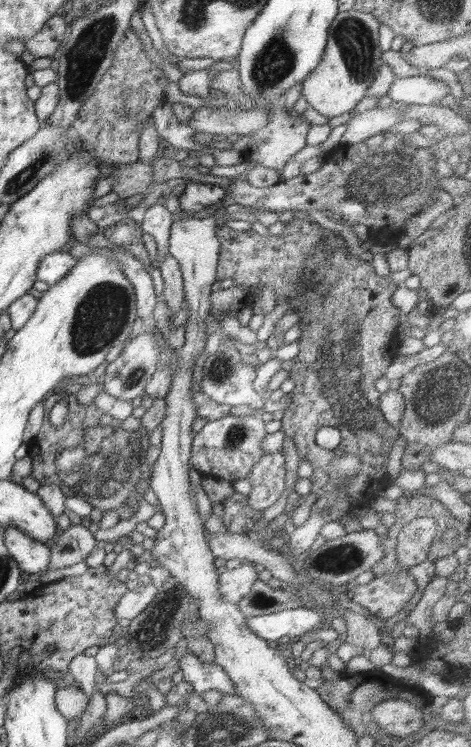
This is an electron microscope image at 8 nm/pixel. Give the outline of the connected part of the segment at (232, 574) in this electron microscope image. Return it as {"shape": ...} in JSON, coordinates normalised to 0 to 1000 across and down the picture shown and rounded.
{"shape":[[[516,751],[510,758],[497,762],[480,762],[467,768],[465,793],[473,803],[490,809],[503,809],[520,801],[535,790],[535,784],[548,775],[550,759],[535,752]]]}

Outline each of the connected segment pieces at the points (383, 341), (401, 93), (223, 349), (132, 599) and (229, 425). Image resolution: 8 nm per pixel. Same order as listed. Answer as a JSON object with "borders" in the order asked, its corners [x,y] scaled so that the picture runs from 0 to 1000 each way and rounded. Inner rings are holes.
{"borders":[[[[624,290],[611,299],[611,311],[603,315],[552,315],[537,307],[503,309],[476,301],[459,303],[459,317],[467,320],[469,327],[461,378],[493,373],[501,383],[522,383],[533,388],[577,386],[590,407],[590,422],[597,420],[592,411],[611,406],[614,415],[607,418],[626,416],[639,423],[635,434],[641,436],[641,448],[633,454],[637,470],[628,475],[614,503],[626,511],[620,522],[622,535],[601,557],[597,576],[626,592],[641,616],[652,616],[667,625],[656,640],[660,659],[677,665],[699,652],[707,652],[711,645],[696,643],[696,627],[705,624],[705,618],[730,608],[756,608],[773,625],[786,621],[796,627],[777,629],[771,625],[762,632],[777,645],[769,653],[769,672],[790,669],[824,644],[822,612],[811,609],[813,590],[830,588],[837,592],[845,586],[845,574],[826,570],[813,560],[805,546],[809,527],[794,518],[798,509],[815,503],[843,474],[843,439],[851,434],[851,419],[828,399],[845,382],[820,371],[803,369],[786,351],[754,345],[754,336],[730,335],[737,325],[713,309],[684,305],[671,296],[654,292]],[[684,570],[722,574],[726,590],[705,604],[686,601],[667,592],[671,577]]],[[[892,99],[841,103],[822,126],[834,135],[854,137],[854,141],[930,141],[955,122],[947,108]]],[[[473,448],[467,463],[456,474],[442,475],[431,490],[429,525],[463,541],[499,544],[531,544],[535,549],[558,549],[565,537],[558,526],[537,519],[548,490],[518,486],[518,479],[507,471],[507,462],[486,450]]],[[[318,778],[314,783],[285,780],[246,811],[246,826],[280,831],[295,825],[338,795],[340,788]]],[[[482,556],[442,564],[414,581],[408,590],[403,621],[429,639],[454,639],[488,647],[527,641],[535,622],[561,609],[556,590],[569,581],[563,573],[565,560],[539,557]]]]}

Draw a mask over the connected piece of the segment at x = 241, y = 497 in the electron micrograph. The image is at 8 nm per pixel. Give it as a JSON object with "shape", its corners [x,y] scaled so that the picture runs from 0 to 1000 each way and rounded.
{"shape":[[[501,657],[469,673],[476,677],[469,696],[488,712],[527,715],[539,701],[556,693],[558,684],[535,680],[527,664]]]}

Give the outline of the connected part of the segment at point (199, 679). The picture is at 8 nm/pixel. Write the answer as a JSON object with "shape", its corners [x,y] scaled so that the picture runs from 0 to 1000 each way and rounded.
{"shape":[[[386,863],[372,873],[369,881],[382,885],[380,894],[391,901],[389,912],[399,913],[423,930],[446,924],[471,928],[493,928],[499,924],[497,913],[463,889],[429,888]]]}

